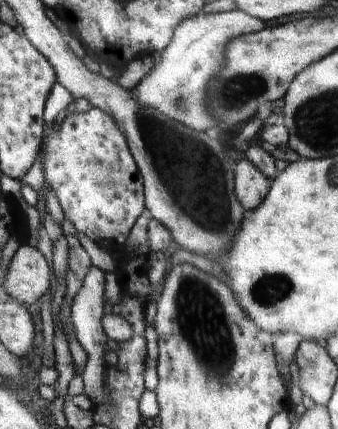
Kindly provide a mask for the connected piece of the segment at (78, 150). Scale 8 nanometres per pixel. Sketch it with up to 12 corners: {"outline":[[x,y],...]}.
{"outline":[[116,117],[47,127],[45,191],[77,231],[128,243],[148,204]]}

